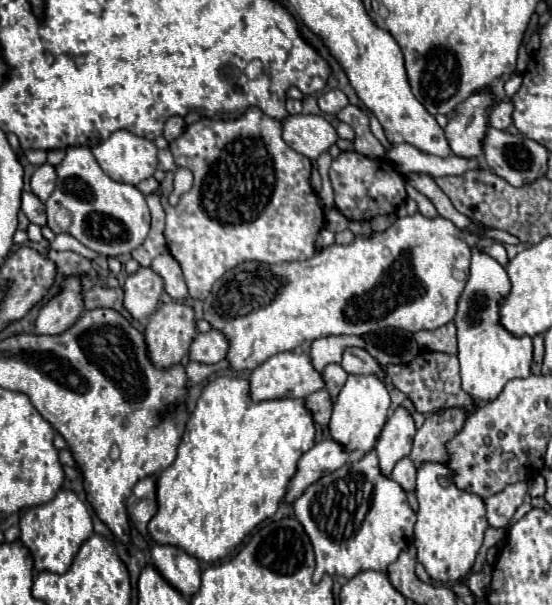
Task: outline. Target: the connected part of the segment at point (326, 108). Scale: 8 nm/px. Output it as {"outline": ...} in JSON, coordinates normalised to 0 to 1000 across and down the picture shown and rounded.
{"outline":[[[596,149],[596,152],[585,152],[578,162],[574,162],[574,172],[585,185],[592,188],[611,188],[618,179],[625,179],[632,172],[629,159],[618,152],[618,149]]]}

